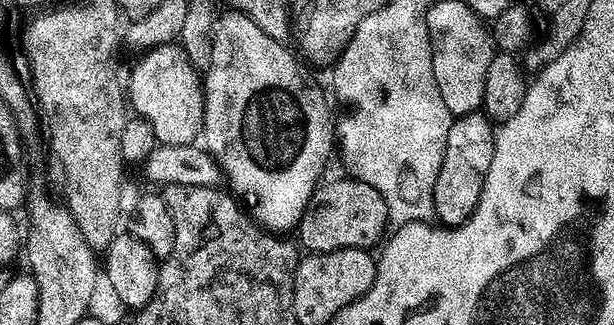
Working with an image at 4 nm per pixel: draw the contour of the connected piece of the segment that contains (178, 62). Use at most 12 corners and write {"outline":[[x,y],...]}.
{"outline":[[179,44],[126,77],[131,108],[160,145],[204,131],[204,82]]}

